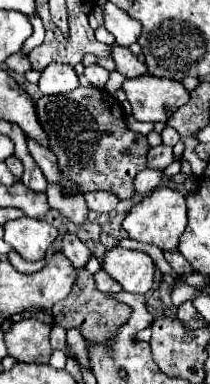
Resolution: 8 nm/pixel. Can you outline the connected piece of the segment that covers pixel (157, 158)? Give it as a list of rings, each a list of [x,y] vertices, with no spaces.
[[[156,146],[148,150],[148,166],[150,168],[160,168],[164,170],[166,166],[170,166],[174,162],[174,154],[172,154],[172,146]]]

